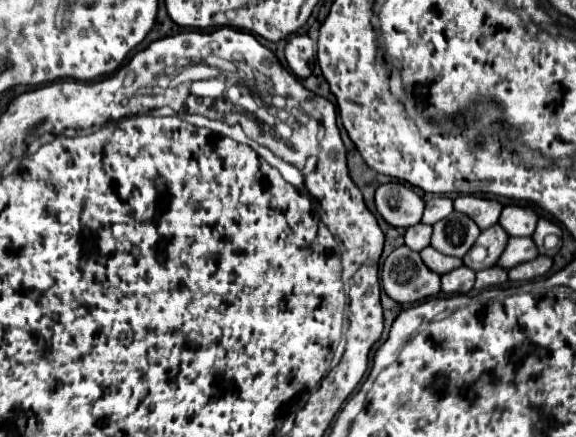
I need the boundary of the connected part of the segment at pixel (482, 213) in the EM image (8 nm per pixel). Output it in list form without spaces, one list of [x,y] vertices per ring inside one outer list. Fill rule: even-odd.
[[[459,195],[453,201],[455,211],[469,215],[479,229],[487,229],[491,225],[497,223],[497,217],[501,215],[501,203],[497,203],[495,199],[481,199],[481,197],[473,197],[473,195]]]

